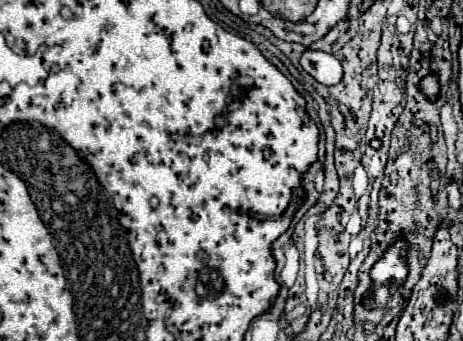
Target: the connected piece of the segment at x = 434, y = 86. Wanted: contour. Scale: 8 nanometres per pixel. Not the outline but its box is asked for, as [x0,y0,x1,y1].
[420,75,438,99]

